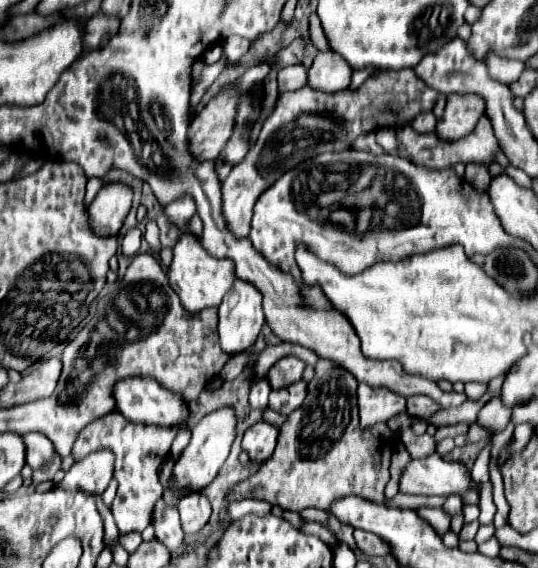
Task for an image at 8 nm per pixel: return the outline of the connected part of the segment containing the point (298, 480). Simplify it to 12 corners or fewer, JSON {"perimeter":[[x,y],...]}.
{"perimeter":[[320,359],[272,457],[226,501],[386,499],[396,435],[362,429],[356,379]]}

